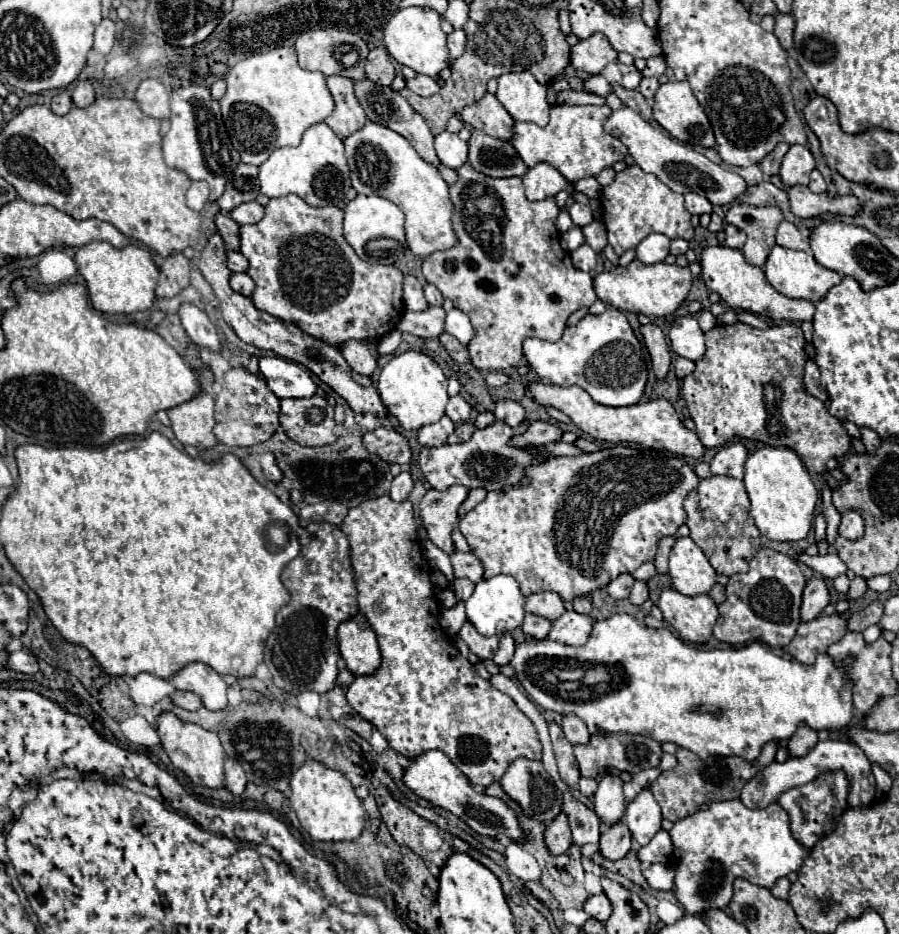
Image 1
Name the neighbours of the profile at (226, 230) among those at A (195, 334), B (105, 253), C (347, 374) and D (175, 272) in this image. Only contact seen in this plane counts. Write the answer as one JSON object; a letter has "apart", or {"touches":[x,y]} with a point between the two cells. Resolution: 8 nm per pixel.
{"A":"apart","B":"apart","C":{"touches":[222,240]},"D":"apart"}

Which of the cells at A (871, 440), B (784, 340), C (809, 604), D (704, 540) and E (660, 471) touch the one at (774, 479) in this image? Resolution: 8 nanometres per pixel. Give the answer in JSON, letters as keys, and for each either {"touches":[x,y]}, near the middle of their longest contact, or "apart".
{"A":"apart","B":{"touches":[796,454]},"C":"apart","D":{"touches":[749,508]},"E":"apart"}

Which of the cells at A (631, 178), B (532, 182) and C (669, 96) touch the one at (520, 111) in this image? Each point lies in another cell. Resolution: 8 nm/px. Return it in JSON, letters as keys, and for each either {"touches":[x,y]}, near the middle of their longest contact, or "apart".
{"A":"apart","B":"apart","C":"apart"}

